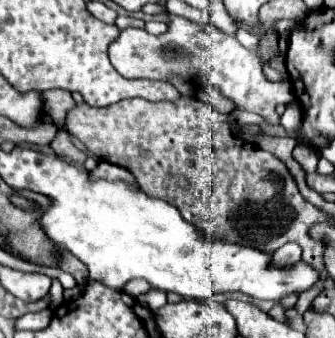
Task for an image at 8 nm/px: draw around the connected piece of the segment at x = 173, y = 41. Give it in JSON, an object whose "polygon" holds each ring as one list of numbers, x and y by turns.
{"polygon":[[171,16,169,30,159,36,135,28,121,30,119,38,115,38,115,42,111,42,109,46,109,60,113,68,125,78,149,78,169,82,171,76,179,76,187,82,197,84,203,80,211,86,217,86,225,98,235,102,237,108,257,112,265,118,269,126,277,126,277,102,295,98,293,86,269,82,263,74,263,64,271,60,269,50,277,50,277,40,279,34,273,30,267,38,259,40,259,50,247,50,237,42,235,36,221,32,213,24,203,26,181,16]]}

